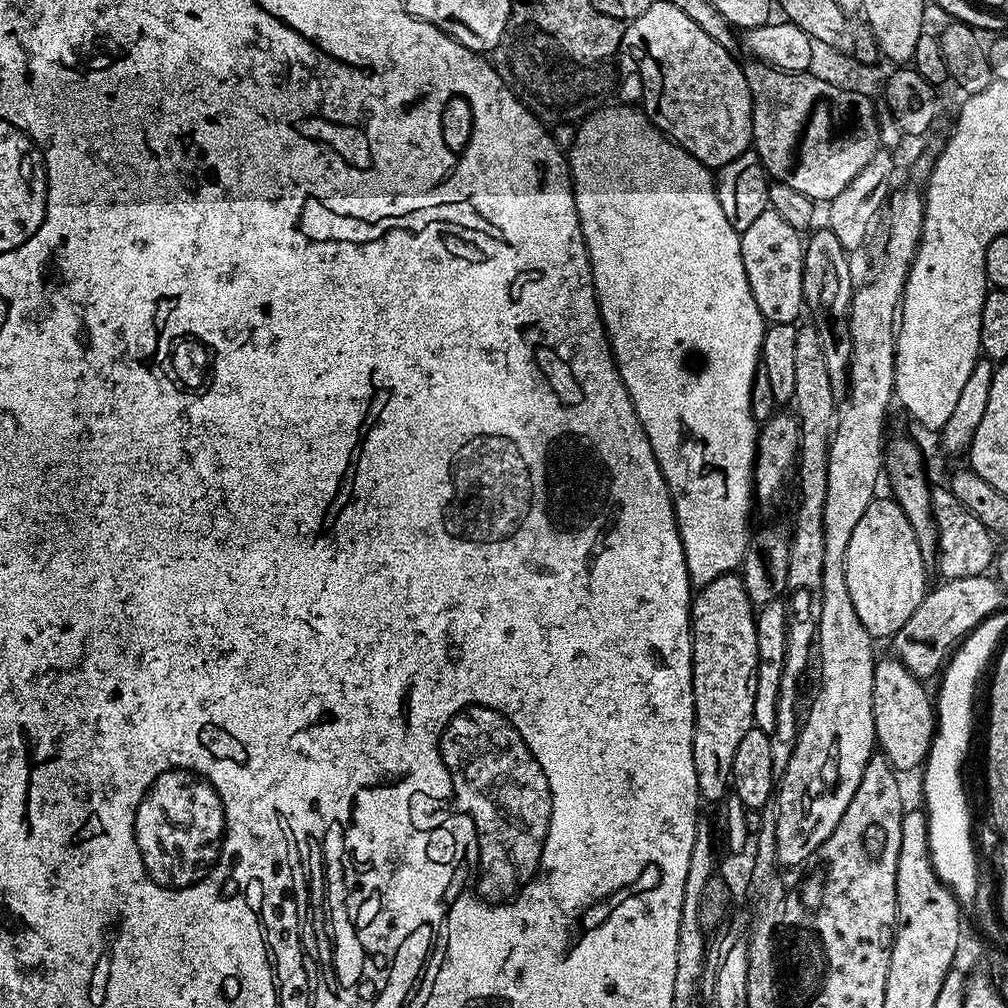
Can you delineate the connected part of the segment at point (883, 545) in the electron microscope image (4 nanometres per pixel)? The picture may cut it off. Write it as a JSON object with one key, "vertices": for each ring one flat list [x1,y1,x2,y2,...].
{"vertices":[[877,498,870,506,866,506,866,514,862,514,858,526,854,526,854,534,850,534,850,546,846,546,846,586,850,586,850,599,854,602,854,610,858,610,862,626,866,626,866,630,873,638,880,636,891,638,895,635,923,602,926,593,924,586,926,565,918,550,914,530,895,499,887,499]]}

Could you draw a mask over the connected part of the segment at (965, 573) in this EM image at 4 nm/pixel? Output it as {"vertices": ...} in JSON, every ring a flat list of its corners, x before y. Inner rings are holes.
{"vertices":[[948,486,932,488,932,517,938,534,935,567,940,568,945,581,983,576,993,567,998,553,993,534,954,496]]}

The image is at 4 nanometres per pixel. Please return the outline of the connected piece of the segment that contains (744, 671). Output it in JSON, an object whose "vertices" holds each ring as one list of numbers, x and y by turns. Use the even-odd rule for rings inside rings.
{"vertices":[[727,572,703,585,692,597,692,693,696,729,692,735,694,774,698,778,701,797,705,801,720,800,729,795,734,753,742,738,754,726,754,698,758,686,757,613,744,589,743,575]]}

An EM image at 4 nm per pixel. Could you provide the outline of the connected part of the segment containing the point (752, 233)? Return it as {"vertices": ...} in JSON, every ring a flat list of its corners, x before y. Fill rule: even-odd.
{"vertices":[[771,210,758,214,758,218,751,226,746,226,746,230,740,233,740,245,742,246,742,266,746,266,746,282,750,282,750,294,754,294,754,302,758,302,758,310,763,314,765,321,769,325,778,323,796,324,801,319,800,311,805,311,806,301,804,298,804,246,805,237,794,226,789,226,786,221]]}

